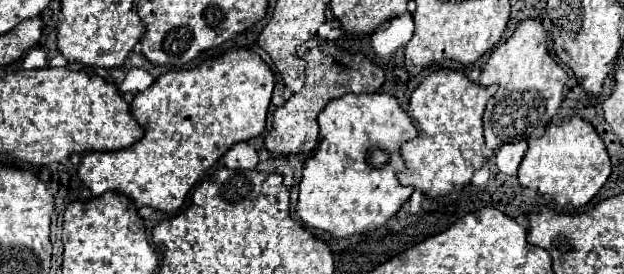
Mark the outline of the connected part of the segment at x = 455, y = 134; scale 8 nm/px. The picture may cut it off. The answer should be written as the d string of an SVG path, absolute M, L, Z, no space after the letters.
M455 69L429 73L411 95L409 113L417 127L417 137L401 145L405 169L397 173L399 183L413 185L429 197L447 195L455 185L467 185L473 173L485 163L481 117L495 91L495 85L477 85L465 73Z

